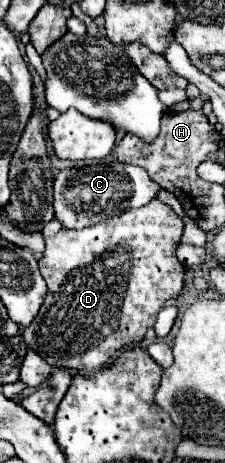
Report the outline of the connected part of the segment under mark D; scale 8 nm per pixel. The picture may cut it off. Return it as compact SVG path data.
M155 198L137 210L111 216L83 230L61 228L55 236L45 238L47 248L39 260L39 268L49 286L49 292L31 326L23 330L23 338L29 348L51 366L91 372L99 370L123 346L141 342L145 332L155 326L159 308L163 308L167 300L177 298L183 290L185 268L175 256L175 248L179 246L181 236L181 216L177 216L171 206Z

